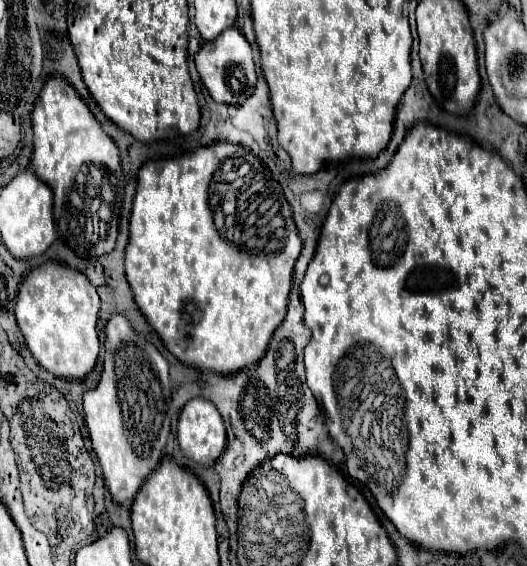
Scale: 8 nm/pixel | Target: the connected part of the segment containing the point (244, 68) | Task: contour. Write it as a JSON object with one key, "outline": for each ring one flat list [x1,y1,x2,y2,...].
{"outline":[[236,27,224,29,224,33,220,33,214,41,208,41,200,47,196,55,196,69,200,73,202,83,206,85,208,93,212,95,216,103,240,105,252,95,254,85,256,85,252,47]]}

